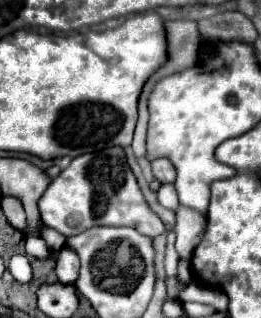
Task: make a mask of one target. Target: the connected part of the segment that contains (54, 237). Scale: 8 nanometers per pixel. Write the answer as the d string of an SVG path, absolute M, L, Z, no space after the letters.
M43 228L41 238L47 240L47 246L49 246L51 250L59 250L59 248L65 244L65 236L59 234L59 232L55 232L55 230L51 230L51 228Z

